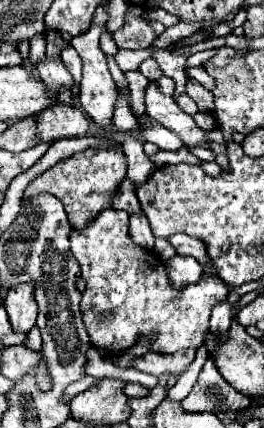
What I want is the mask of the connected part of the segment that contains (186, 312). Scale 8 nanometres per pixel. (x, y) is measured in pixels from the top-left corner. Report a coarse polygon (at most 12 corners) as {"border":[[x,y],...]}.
{"border":[[107,209],[71,231],[81,317],[107,355],[203,345],[229,285],[171,285]]}

